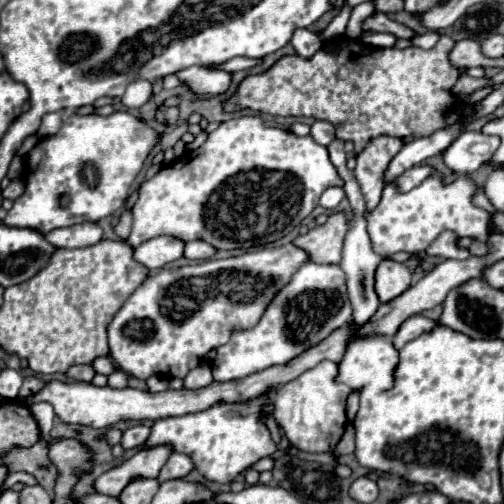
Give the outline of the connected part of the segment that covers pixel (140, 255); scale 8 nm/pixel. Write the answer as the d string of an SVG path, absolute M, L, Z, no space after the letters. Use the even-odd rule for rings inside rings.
M158 236L146 240L134 250L134 258L150 270L164 268L166 264L180 260L184 256L184 242L176 240L174 236Z

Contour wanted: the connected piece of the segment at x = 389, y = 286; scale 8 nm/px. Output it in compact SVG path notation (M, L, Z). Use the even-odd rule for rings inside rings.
M390 258L384 260L376 270L376 292L380 302L386 304L400 296L410 286L410 280L412 274L404 264Z

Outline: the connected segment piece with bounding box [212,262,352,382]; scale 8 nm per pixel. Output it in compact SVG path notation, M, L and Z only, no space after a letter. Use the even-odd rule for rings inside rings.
M302 264L292 280L272 298L260 322L248 330L232 332L230 340L216 348L212 374L216 382L230 382L262 372L276 364L286 364L304 350L320 344L336 328L344 326L352 316L346 292L346 276L336 264Z

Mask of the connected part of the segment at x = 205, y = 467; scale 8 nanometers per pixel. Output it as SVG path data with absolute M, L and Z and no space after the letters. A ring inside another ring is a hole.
M266 392L264 396L258 396L254 400L240 402L240 404L220 402L204 412L160 418L154 422L152 432L148 440L144 442L144 448L148 450L154 446L168 444L172 450L190 456L196 470L206 480L228 484L238 474L254 466L260 458L272 456L278 450L276 442L270 436L270 430L262 422L262 416L268 416L268 414L274 414L272 392Z

